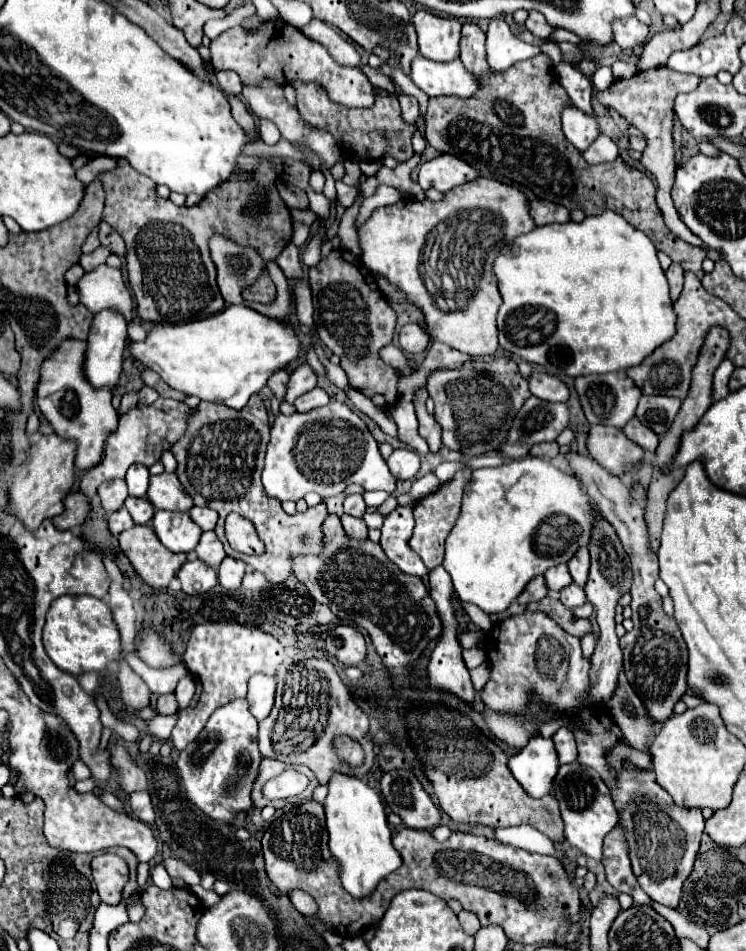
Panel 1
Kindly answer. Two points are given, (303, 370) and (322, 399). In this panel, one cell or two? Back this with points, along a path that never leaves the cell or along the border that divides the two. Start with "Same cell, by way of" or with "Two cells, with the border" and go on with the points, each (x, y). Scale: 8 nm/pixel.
Two cells, with the border (293, 403), (296, 399), (298, 399), (298, 397), (300, 397), (300, 395), (304, 395), (304, 393), (311, 391), (314, 387), (317, 387), (319, 384)

